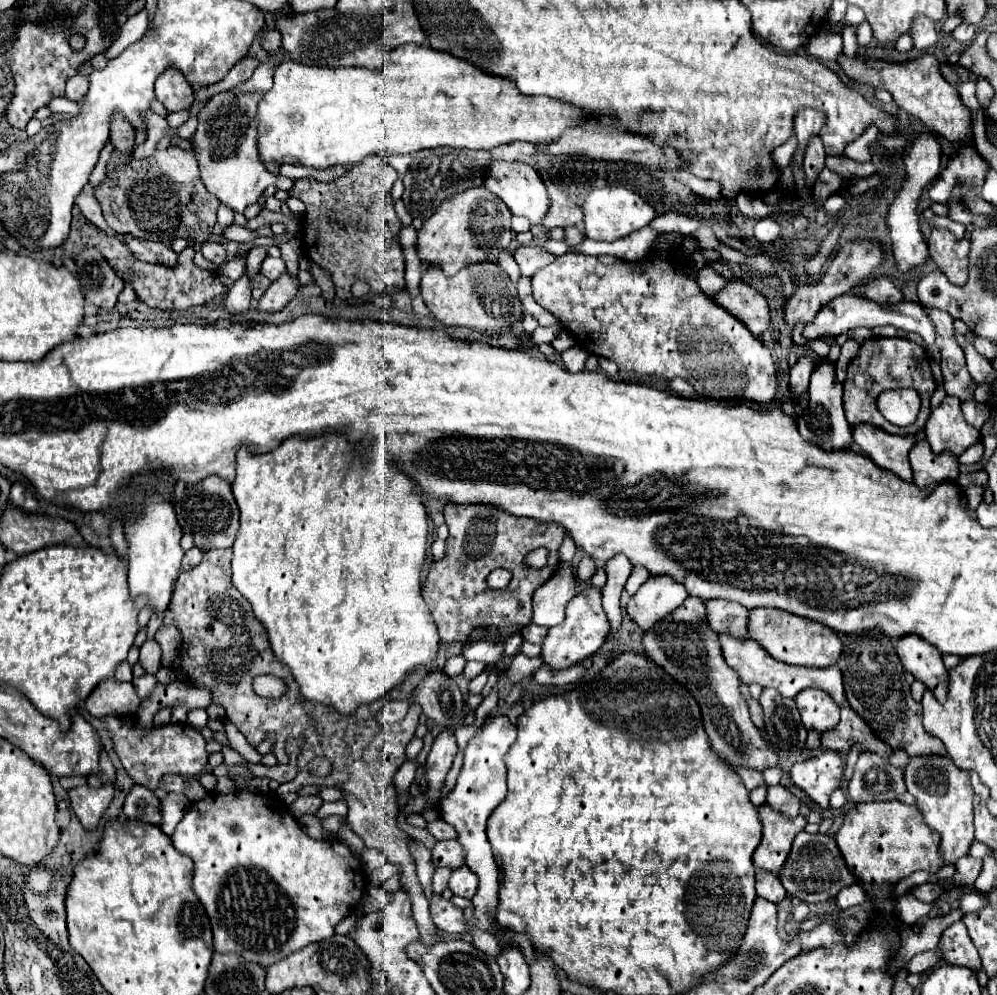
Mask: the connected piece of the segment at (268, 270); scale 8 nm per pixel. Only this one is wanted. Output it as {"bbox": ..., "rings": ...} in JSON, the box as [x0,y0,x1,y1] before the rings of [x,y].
{"bbox":[261,257,287,281],"rings":[[[265,257],[265,261],[261,263],[261,273],[267,277],[267,279],[271,279],[271,281],[275,281],[281,273],[285,273],[287,269],[285,269],[285,263],[283,263],[283,259],[275,259],[275,257]]]}

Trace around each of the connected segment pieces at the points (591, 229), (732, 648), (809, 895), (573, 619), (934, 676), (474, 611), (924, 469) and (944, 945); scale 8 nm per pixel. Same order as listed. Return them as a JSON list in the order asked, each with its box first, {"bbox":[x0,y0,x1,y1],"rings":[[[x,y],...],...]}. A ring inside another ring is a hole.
[{"bbox":[583,187,655,241],"rings":[[[603,187],[591,191],[583,203],[583,213],[585,213],[585,237],[597,241],[615,241],[627,237],[629,233],[649,225],[655,217],[655,209],[647,201],[643,201],[641,195],[627,187]]]},{"bbox":[719,635,845,705],"rings":[[[719,635],[719,643],[721,643],[721,651],[723,651],[723,657],[725,657],[727,665],[733,667],[739,673],[739,679],[745,685],[759,683],[761,687],[773,687],[783,697],[795,697],[799,691],[809,689],[809,687],[815,687],[815,689],[827,691],[839,705],[845,703],[843,677],[841,677],[841,671],[839,671],[837,665],[825,667],[825,671],[817,671],[815,667],[789,667],[789,665],[785,665],[785,663],[769,657],[767,651],[761,645],[757,645],[757,643],[749,641],[749,639],[739,639],[737,641],[731,635]]]},{"bbox":[779,831,857,903],"rings":[[[801,831],[795,837],[793,849],[791,849],[779,877],[781,877],[781,883],[787,889],[787,893],[805,903],[823,903],[823,901],[835,897],[843,887],[857,883],[855,877],[851,875],[851,871],[847,869],[833,837],[821,835],[821,833],[811,835],[805,831]]]},{"bbox":[541,587,609,669],"rings":[[[585,587],[583,591],[579,591],[567,607],[567,615],[565,615],[565,623],[551,627],[545,641],[543,641],[543,653],[541,659],[543,663],[547,663],[553,669],[565,669],[575,665],[581,659],[591,657],[593,653],[599,651],[599,647],[605,643],[607,639],[607,631],[609,631],[609,623],[607,623],[607,615],[601,607],[601,593],[595,587]]]},{"bbox":[897,635,949,703],"rings":[[[905,635],[905,639],[897,639],[897,655],[905,671],[923,681],[925,687],[929,687],[941,703],[947,699],[949,677],[937,647],[925,643],[925,639],[919,635]]]},{"bbox":[423,503,565,641],"rings":[[[447,503],[443,515],[449,527],[449,537],[445,541],[447,557],[429,567],[427,579],[423,583],[423,597],[435,617],[441,641],[497,641],[519,633],[527,623],[531,623],[533,591],[557,571],[557,553],[565,537],[565,529],[557,527],[557,523],[537,523],[535,519],[503,515],[499,507],[489,505]],[[539,547],[549,551],[547,565],[541,569],[527,567],[527,555]],[[499,567],[513,573],[511,583],[505,589],[491,589],[485,577]],[[503,595],[509,599],[503,599]],[[501,619],[509,619],[509,627],[503,627]]]},{"bbox":[909,439,961,487],"rings":[[[925,439],[917,441],[909,451],[909,461],[913,469],[913,481],[919,487],[933,487],[945,481],[957,481],[961,473],[959,457],[943,451],[941,455],[933,455],[929,443]]]},{"bbox":[939,921,981,973],"rings":[[[961,921],[953,923],[951,927],[947,927],[941,935],[939,941],[939,951],[943,953],[943,961],[941,963],[951,963],[951,965],[963,965],[975,973],[981,971],[981,959],[973,947],[973,943],[969,941],[967,929]]]}]

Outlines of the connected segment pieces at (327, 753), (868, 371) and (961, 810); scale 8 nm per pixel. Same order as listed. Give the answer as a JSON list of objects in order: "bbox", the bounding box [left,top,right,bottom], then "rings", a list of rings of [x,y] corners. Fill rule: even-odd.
[{"bbox":[163,549,435,943],"rings":[[[209,549],[205,551],[205,557],[197,567],[179,575],[177,589],[171,599],[171,611],[165,611],[163,623],[177,625],[181,631],[183,643],[179,659],[185,677],[195,687],[207,687],[213,691],[213,701],[225,707],[227,719],[245,735],[245,739],[253,747],[259,745],[267,735],[275,735],[271,751],[275,753],[279,763],[289,763],[285,741],[293,737],[305,737],[305,747],[297,759],[299,773],[291,783],[279,785],[277,795],[287,805],[291,805],[305,785],[333,785],[341,789],[349,805],[349,827],[363,839],[367,847],[379,849],[391,863],[399,867],[399,883],[411,897],[421,943],[435,943],[435,925],[429,915],[429,901],[425,899],[423,887],[417,881],[415,861],[409,853],[411,837],[397,827],[399,807],[397,789],[393,785],[393,775],[407,759],[405,747],[415,735],[421,707],[417,703],[411,703],[401,723],[381,725],[377,721],[377,713],[381,711],[383,701],[363,705],[353,715],[341,715],[333,707],[305,701],[291,671],[273,655],[265,635],[265,627],[253,615],[251,603],[231,583],[231,549]],[[257,675],[277,675],[285,679],[289,691],[279,699],[259,697],[251,687],[251,681]],[[315,757],[327,757],[333,761],[333,773],[329,777],[321,779],[309,773],[309,763]]]},{"bbox":[843,337,937,435],"rings":[[[875,337],[871,341],[867,341],[867,345],[861,347],[859,355],[849,363],[847,367],[847,379],[845,379],[845,395],[843,395],[843,401],[845,401],[845,415],[847,415],[847,421],[849,425],[857,425],[857,423],[871,423],[871,425],[877,425],[893,435],[915,435],[915,433],[921,433],[927,419],[929,419],[929,413],[931,413],[931,395],[937,387],[935,383],[935,377],[931,373],[931,363],[925,361],[925,349],[917,343],[911,343],[907,339],[899,339],[899,337],[893,337],[893,339],[887,339],[887,337]],[[897,387],[909,387],[909,389],[915,389],[921,397],[921,411],[919,411],[919,417],[917,421],[911,425],[911,427],[897,427],[897,425],[891,425],[877,409],[875,401],[879,397],[879,393],[887,391],[887,389],[897,389]]]},{"bbox":[905,755,973,865],"rings":[[[919,755],[917,759],[909,759],[907,767],[905,767],[905,785],[907,791],[917,799],[917,809],[923,813],[925,823],[939,831],[941,835],[941,855],[943,859],[951,865],[955,863],[959,857],[967,855],[971,843],[973,843],[973,787],[969,781],[969,773],[959,769],[949,757],[943,755]]]}]

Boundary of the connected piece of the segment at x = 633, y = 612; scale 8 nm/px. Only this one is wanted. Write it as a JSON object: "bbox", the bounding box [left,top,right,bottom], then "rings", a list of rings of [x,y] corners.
{"bbox":[627,575,685,629],"rings":[[[649,575],[639,591],[631,595],[627,613],[641,629],[651,629],[673,609],[677,609],[685,599],[685,587],[681,587],[681,583],[677,583],[671,575]]]}

